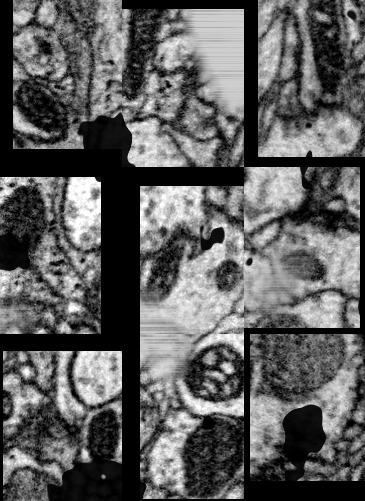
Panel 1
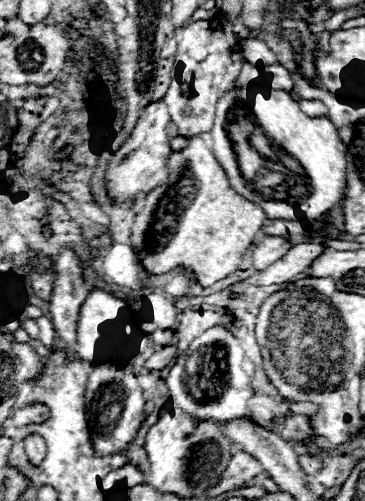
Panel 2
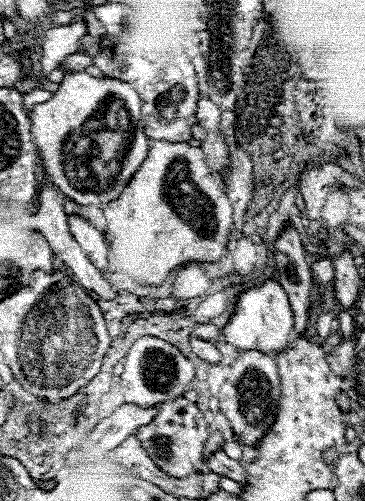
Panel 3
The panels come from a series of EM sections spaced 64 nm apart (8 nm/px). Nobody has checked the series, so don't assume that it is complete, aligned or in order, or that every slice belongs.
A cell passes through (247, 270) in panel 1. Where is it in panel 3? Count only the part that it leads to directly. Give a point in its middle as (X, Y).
(95, 249)

